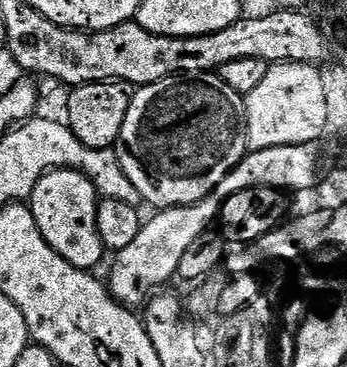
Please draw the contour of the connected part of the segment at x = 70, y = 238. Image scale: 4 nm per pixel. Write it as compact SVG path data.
M69 168L52 170L41 177L30 196L31 213L47 245L75 268L95 270L105 255L103 243L97 234L97 206L100 199L91 179Z

